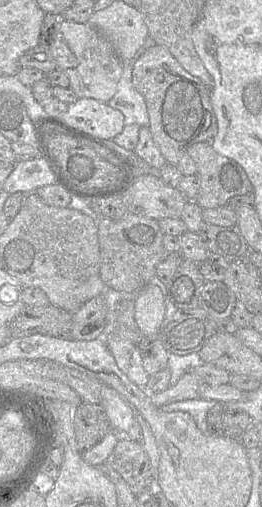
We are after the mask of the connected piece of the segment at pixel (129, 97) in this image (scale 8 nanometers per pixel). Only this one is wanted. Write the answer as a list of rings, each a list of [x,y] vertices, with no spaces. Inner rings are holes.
[[[148,35],[142,47],[135,53],[130,61],[123,61],[123,73],[117,84],[117,91],[107,104],[122,112],[125,125],[138,124],[140,127],[148,127],[149,117],[144,97],[132,84],[132,70],[134,63],[148,48],[156,45],[156,42]]]

